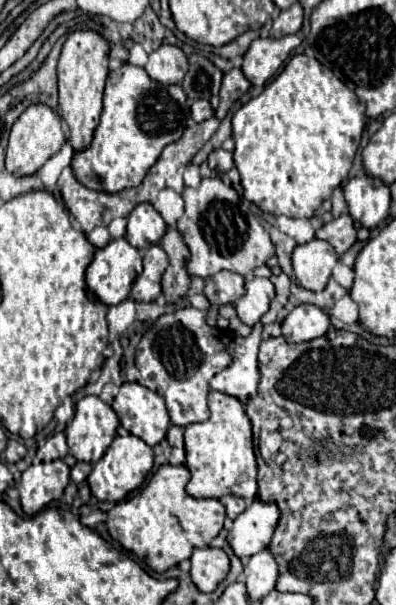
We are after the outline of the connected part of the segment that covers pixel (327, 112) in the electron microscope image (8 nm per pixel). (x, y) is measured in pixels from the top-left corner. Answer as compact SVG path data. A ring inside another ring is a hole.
M295 54L283 72L253 100L233 116L235 168L241 174L243 194L263 212L289 218L313 218L331 210L331 194L347 180L365 126L363 104L357 96L325 66L305 54Z

